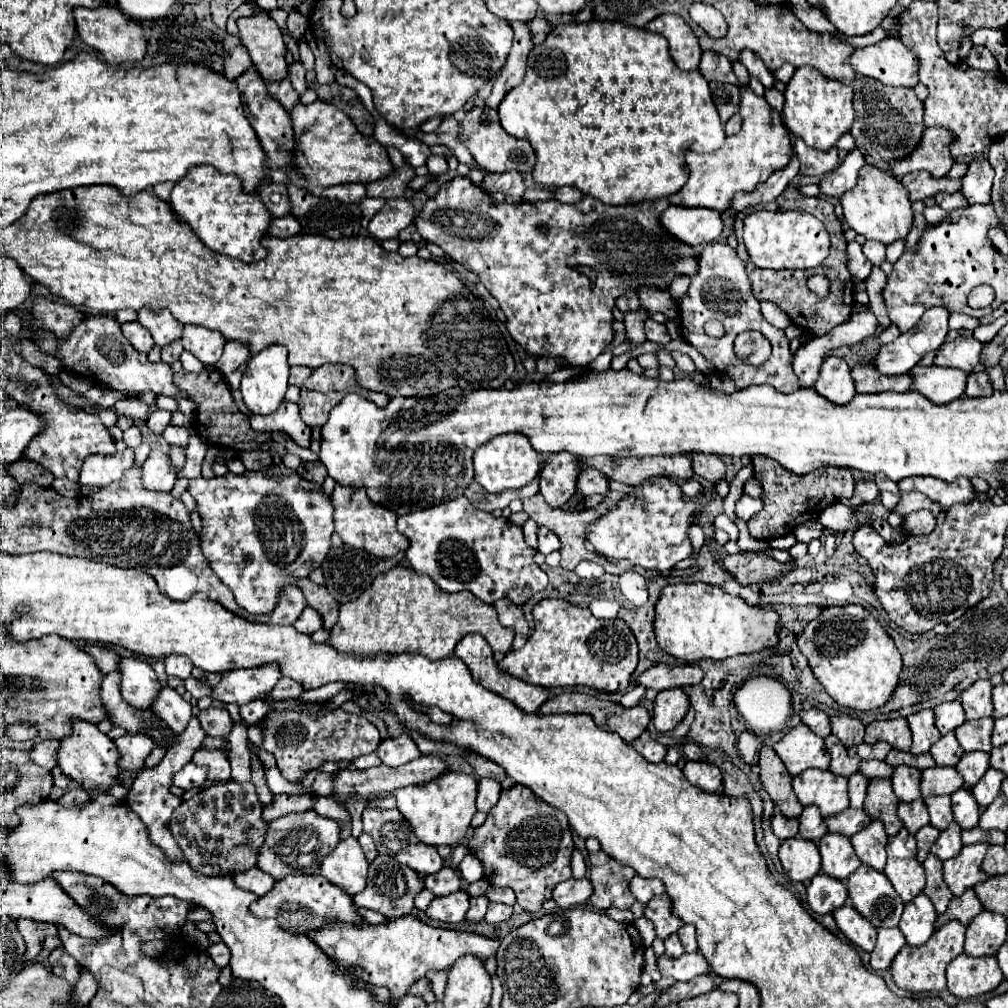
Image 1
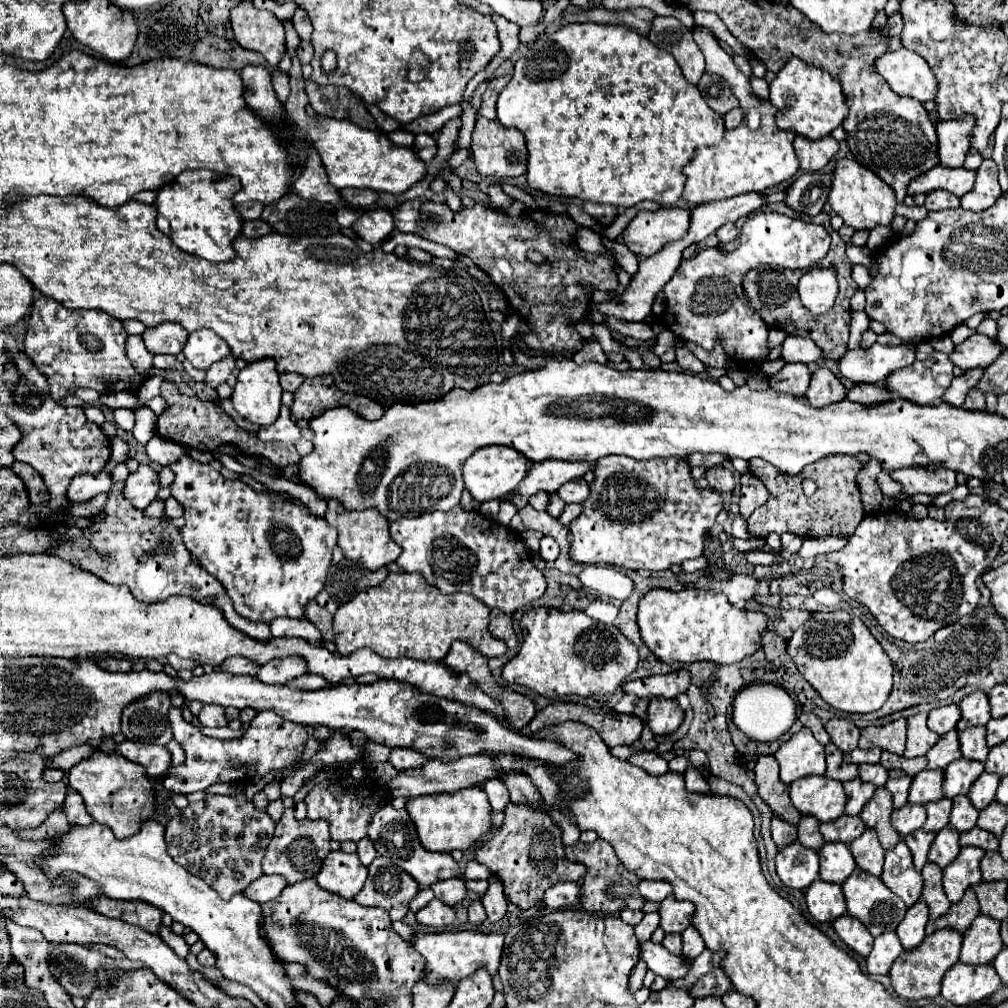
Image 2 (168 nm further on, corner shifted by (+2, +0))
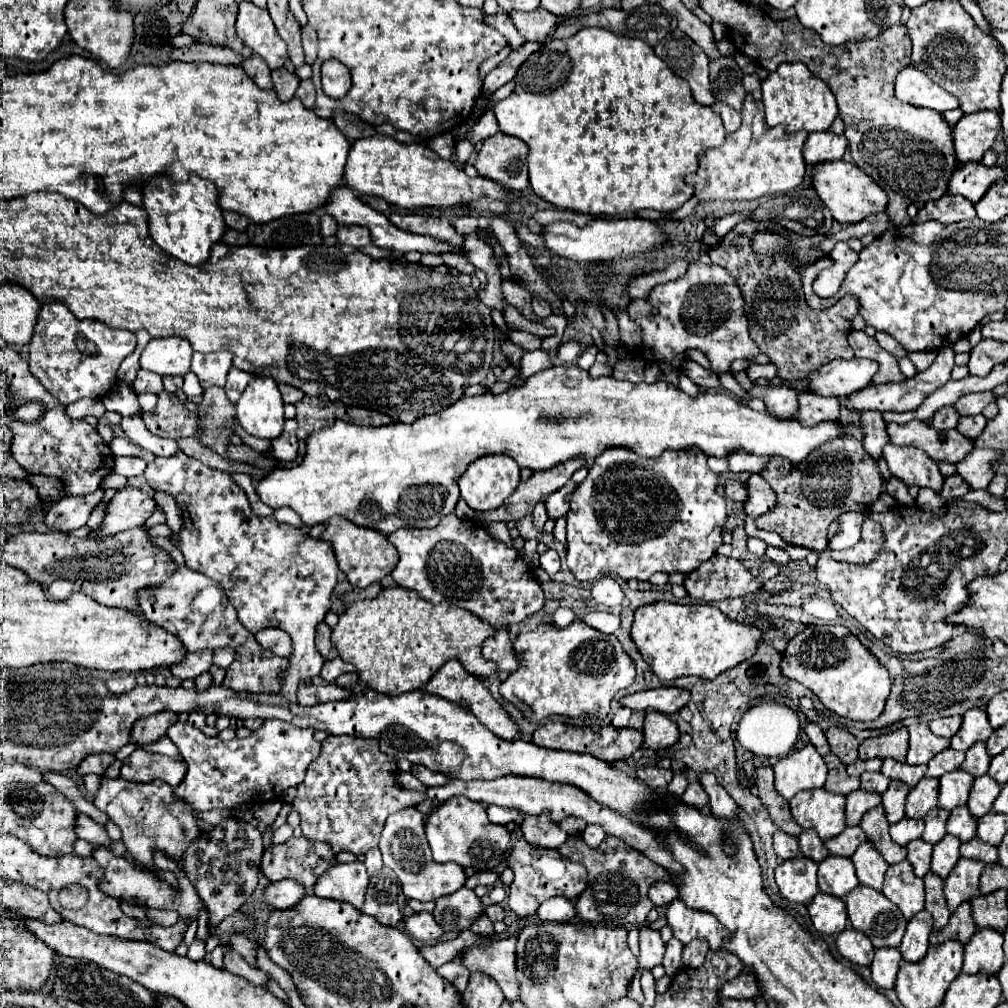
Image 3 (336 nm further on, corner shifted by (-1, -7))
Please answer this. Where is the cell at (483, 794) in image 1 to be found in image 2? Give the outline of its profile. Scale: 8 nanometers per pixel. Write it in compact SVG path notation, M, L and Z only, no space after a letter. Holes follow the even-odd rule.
M493 779L493 781L487 781L485 783L485 793L489 797L489 803L495 811L505 811L505 805L509 805L509 791L505 787L503 781L499 779Z

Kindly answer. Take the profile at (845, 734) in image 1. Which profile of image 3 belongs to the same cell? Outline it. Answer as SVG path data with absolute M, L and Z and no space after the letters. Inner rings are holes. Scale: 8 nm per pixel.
M830 728L826 730L828 744L832 752L844 762L844 764L854 764L858 758L858 742L856 738L846 730L846 728Z

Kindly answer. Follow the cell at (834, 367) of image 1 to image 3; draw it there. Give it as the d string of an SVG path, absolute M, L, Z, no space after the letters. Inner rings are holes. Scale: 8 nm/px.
M806 390L806 392L800 392L798 402L800 402L798 420L804 426L816 426L822 420L840 418L840 400L836 396L820 396Z

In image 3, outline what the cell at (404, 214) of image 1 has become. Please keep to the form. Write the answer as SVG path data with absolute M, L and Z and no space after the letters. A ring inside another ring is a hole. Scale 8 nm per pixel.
M338 226L336 238L342 244L350 244L354 248L364 248L364 246L368 246L372 242L370 232L364 226Z

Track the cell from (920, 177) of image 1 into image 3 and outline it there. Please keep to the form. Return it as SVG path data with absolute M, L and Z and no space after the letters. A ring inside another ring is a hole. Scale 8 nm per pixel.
M972 162L972 164L958 164L950 176L948 182L948 194L962 194L964 198L968 198L970 202L978 202L984 192L990 188L992 182L996 182L998 178L1004 178L1004 170L1002 168L988 168L980 162Z

